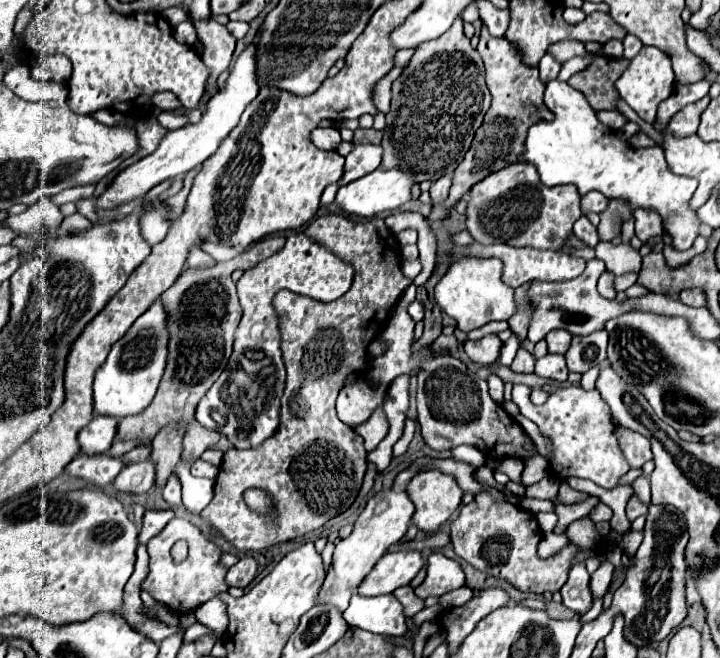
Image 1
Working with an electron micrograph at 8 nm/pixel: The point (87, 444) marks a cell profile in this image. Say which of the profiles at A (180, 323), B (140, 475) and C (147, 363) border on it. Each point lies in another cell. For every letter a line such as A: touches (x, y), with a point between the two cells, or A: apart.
A: touches (117, 428)
B: apart
C: touches (107, 415)

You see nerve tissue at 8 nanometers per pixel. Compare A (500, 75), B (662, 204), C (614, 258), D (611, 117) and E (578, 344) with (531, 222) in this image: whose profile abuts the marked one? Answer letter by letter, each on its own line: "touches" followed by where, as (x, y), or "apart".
A: touches (489, 174)
B: touches (543, 182)
C: apart
D: apart
E: apart

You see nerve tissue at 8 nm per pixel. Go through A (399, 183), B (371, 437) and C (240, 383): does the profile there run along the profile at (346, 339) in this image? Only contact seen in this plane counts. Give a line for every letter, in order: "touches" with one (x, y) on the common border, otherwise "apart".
A: touches (357, 217)
B: touches (361, 438)
C: touches (280, 332)

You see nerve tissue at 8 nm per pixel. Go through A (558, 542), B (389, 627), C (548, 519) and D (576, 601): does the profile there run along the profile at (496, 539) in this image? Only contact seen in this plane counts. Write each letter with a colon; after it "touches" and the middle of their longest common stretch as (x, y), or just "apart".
A: touches (550, 556)
B: apart
C: touches (537, 523)
D: touches (566, 578)

